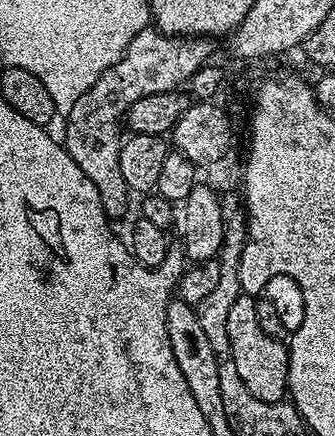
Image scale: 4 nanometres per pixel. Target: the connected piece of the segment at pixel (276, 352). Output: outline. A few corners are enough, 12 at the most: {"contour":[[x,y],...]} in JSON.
{"contour":[[255,296],[228,309],[240,381],[260,401],[287,398],[290,352],[268,337]]}

